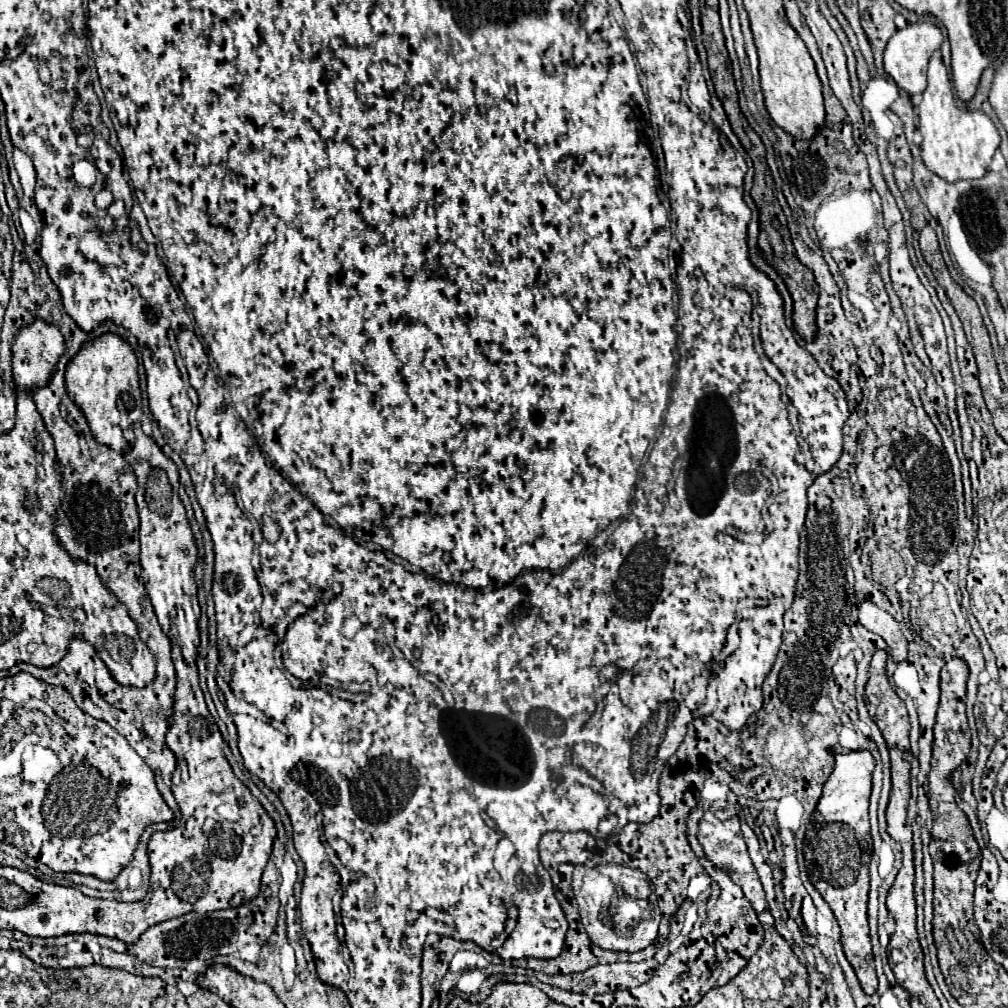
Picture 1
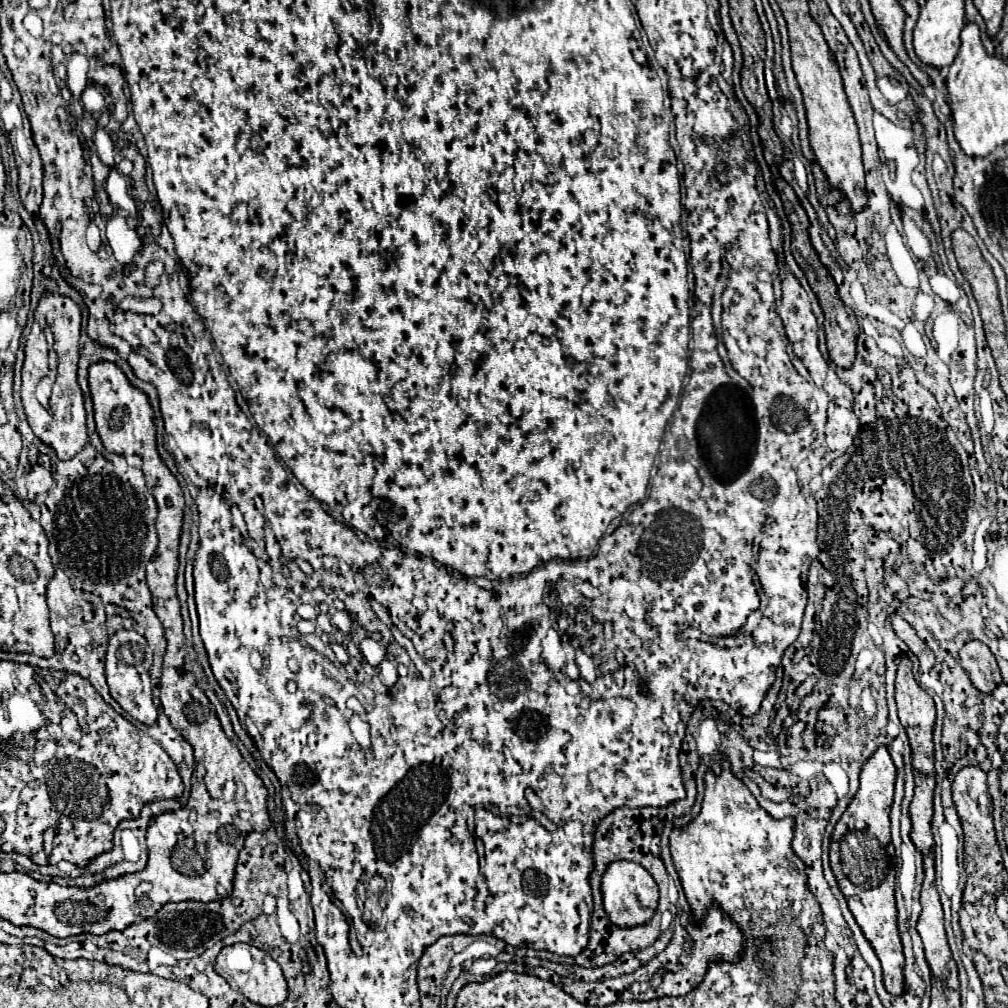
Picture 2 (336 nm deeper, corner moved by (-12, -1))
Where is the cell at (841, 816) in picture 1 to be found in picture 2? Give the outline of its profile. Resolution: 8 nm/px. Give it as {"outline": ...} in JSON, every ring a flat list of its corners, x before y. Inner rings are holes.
{"outline":[[882,745,860,769,860,787,848,809,842,813,834,827,830,843,830,867,846,897,846,903,860,925,868,943,876,951,882,963,884,987,892,995,904,993,902,975,902,943,896,925,896,905,894,905,894,847,890,841,890,805,894,795,896,767]]}

